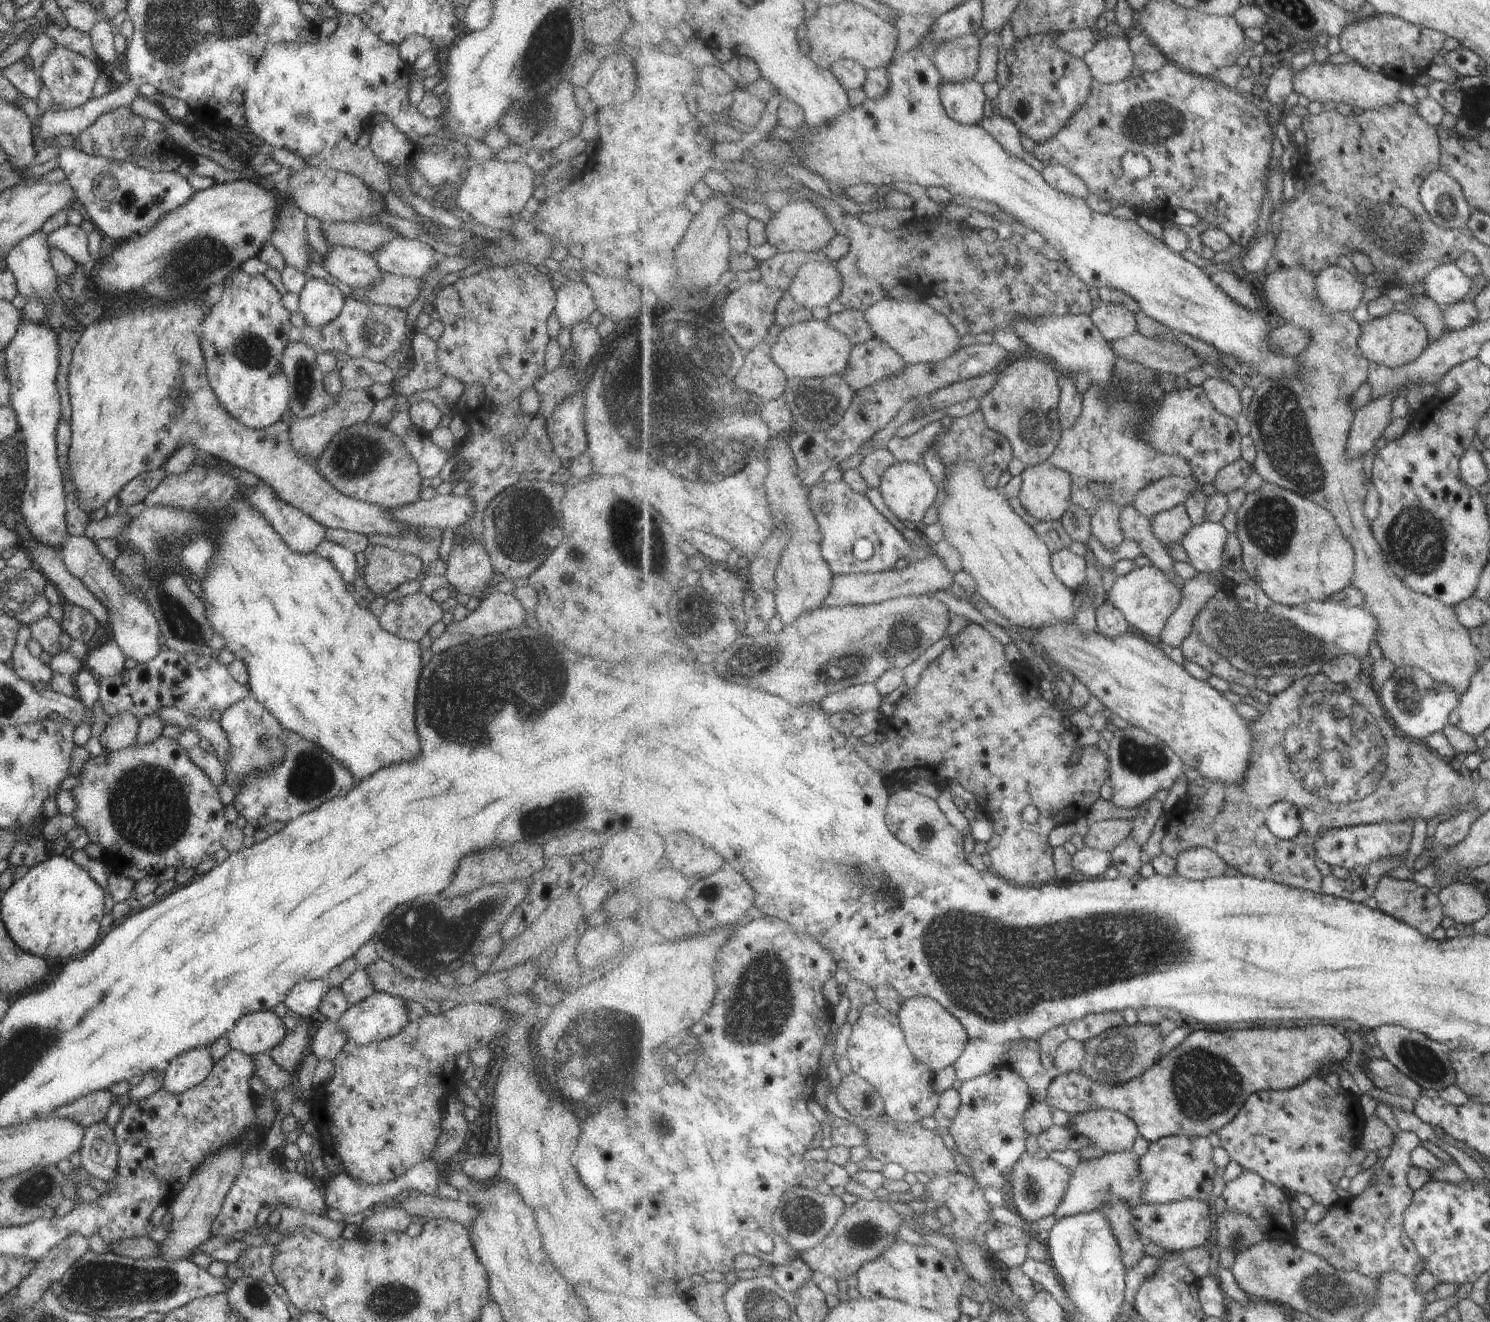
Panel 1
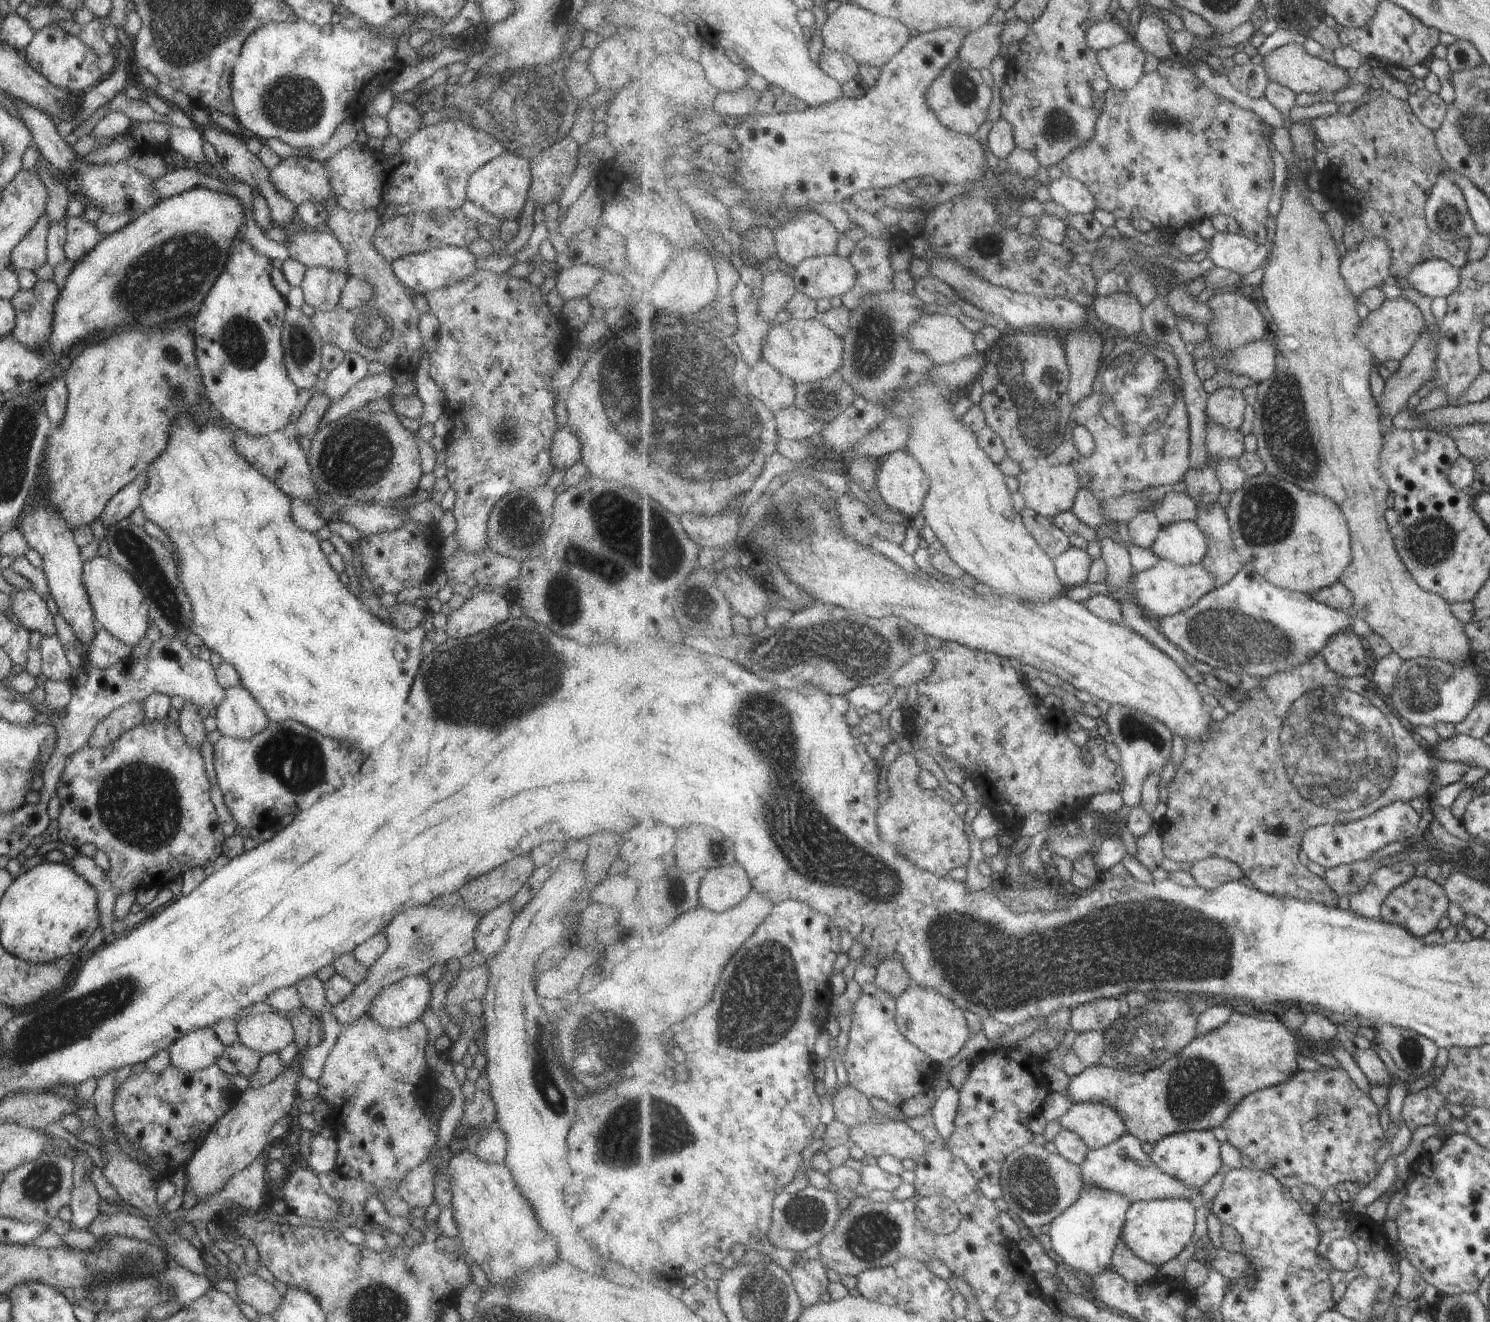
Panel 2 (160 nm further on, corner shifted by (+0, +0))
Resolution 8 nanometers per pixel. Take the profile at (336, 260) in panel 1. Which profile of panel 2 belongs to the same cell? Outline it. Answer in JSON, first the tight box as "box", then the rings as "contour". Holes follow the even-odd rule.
{"box":[283,230,352,277],"contour":[[[307,230],[289,234],[288,240],[283,245],[290,252],[293,260],[298,260],[307,268],[324,267],[334,272],[344,272],[349,277],[352,276],[346,250],[331,231]]]}

